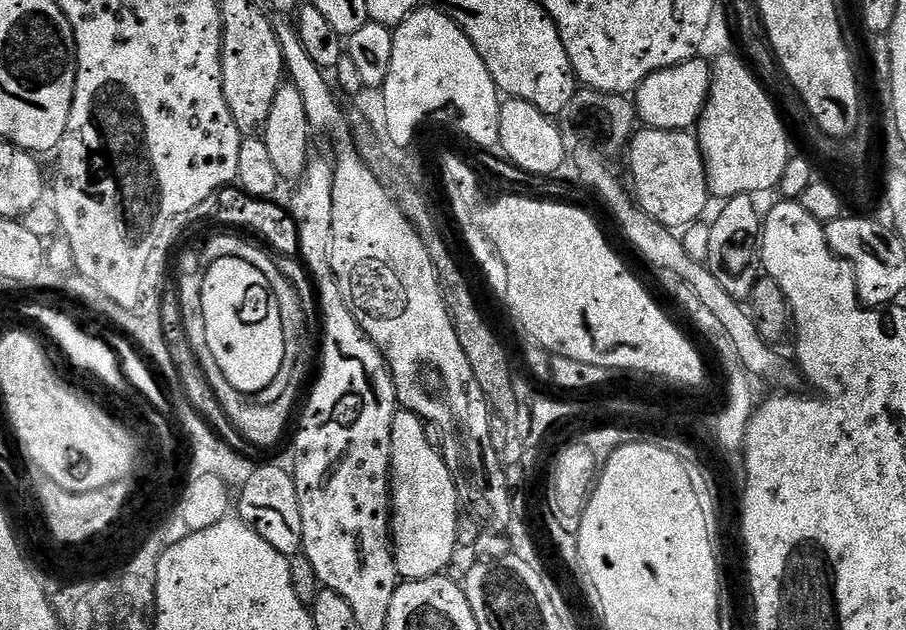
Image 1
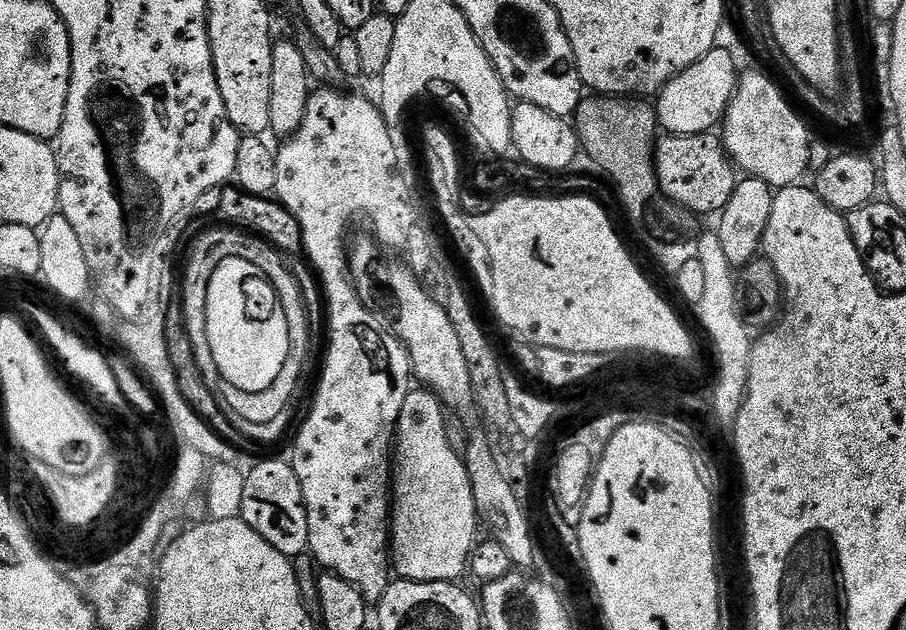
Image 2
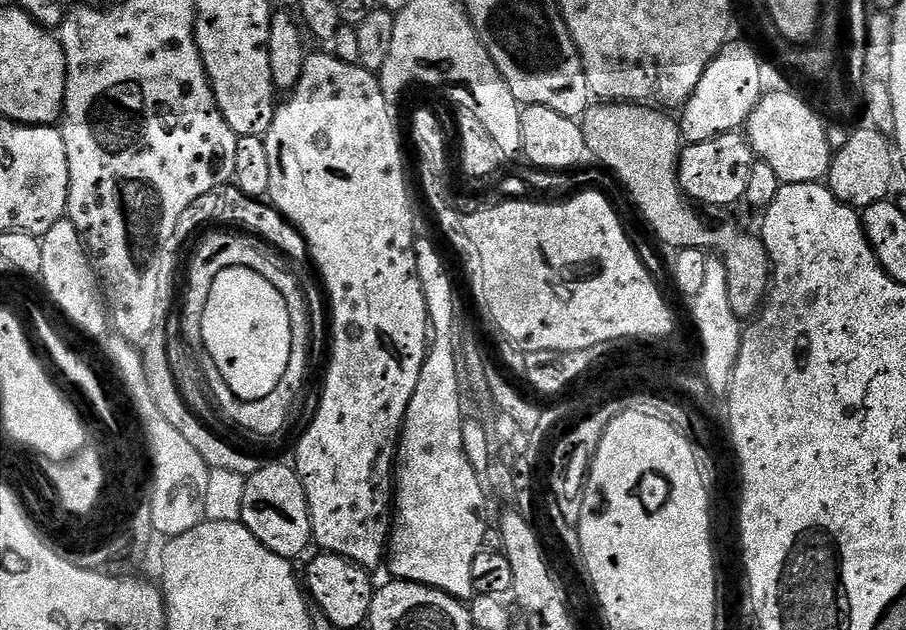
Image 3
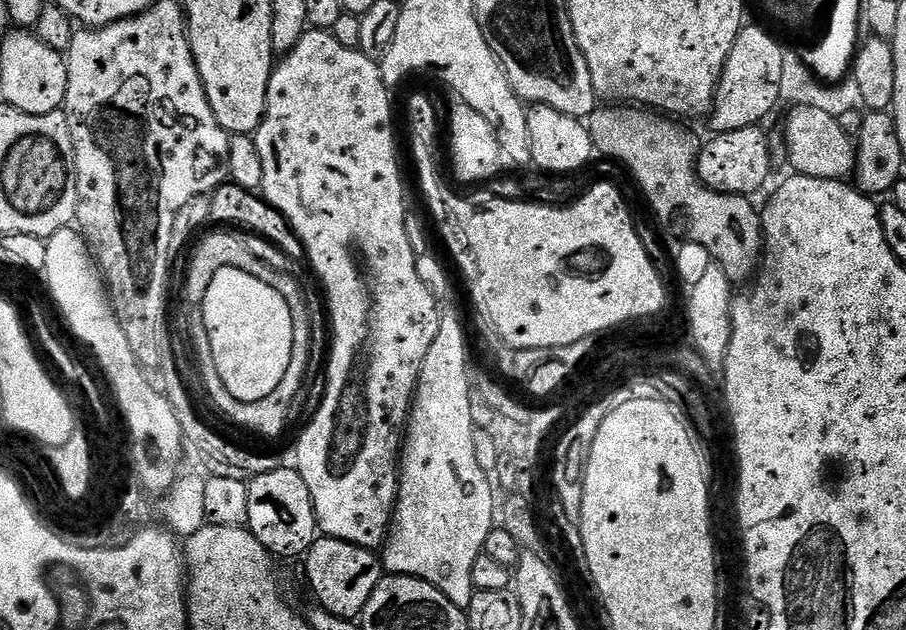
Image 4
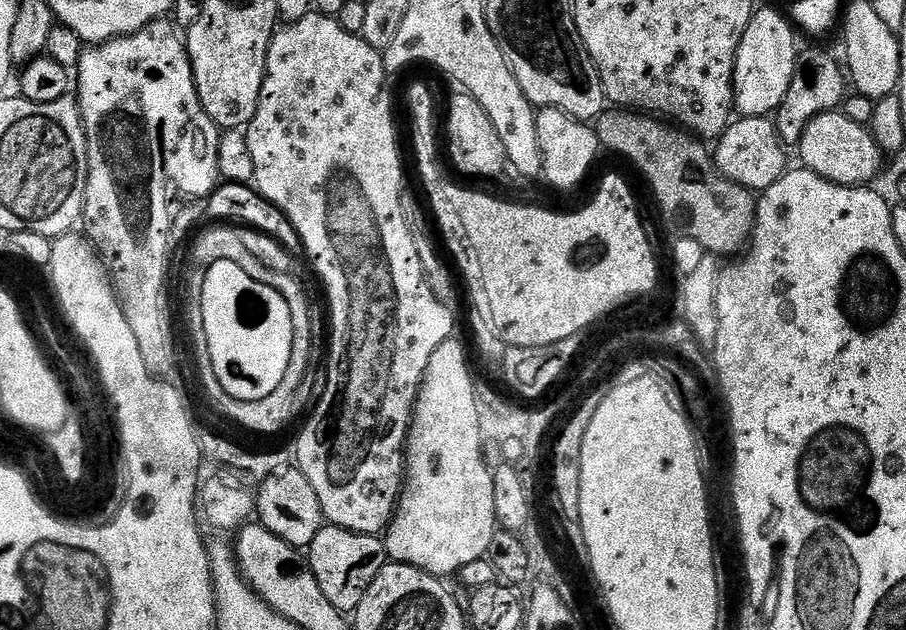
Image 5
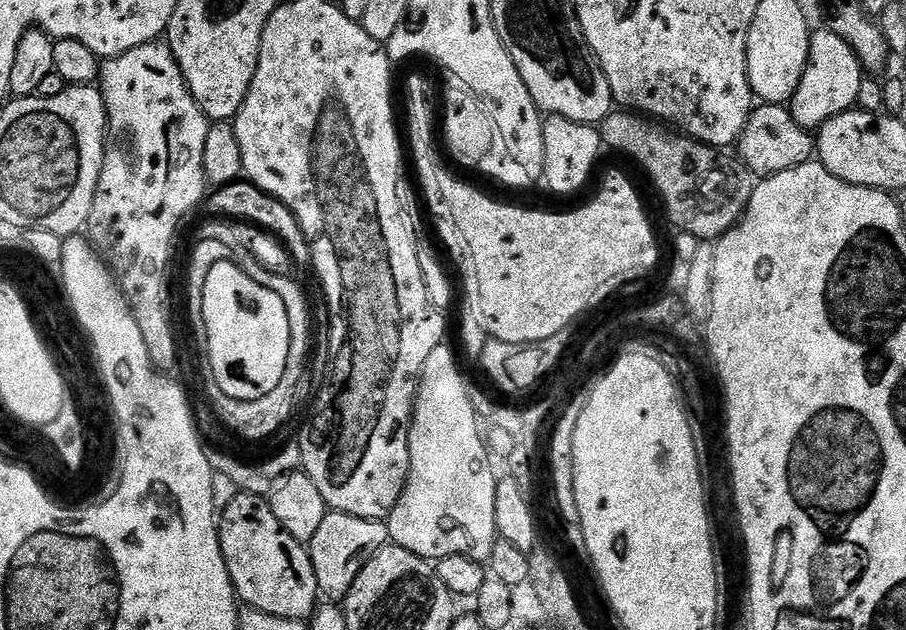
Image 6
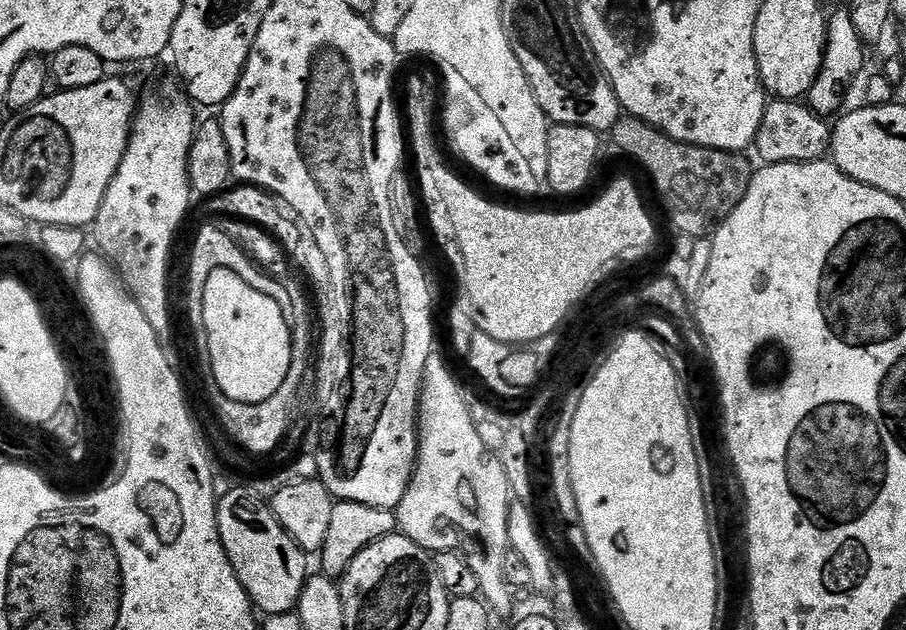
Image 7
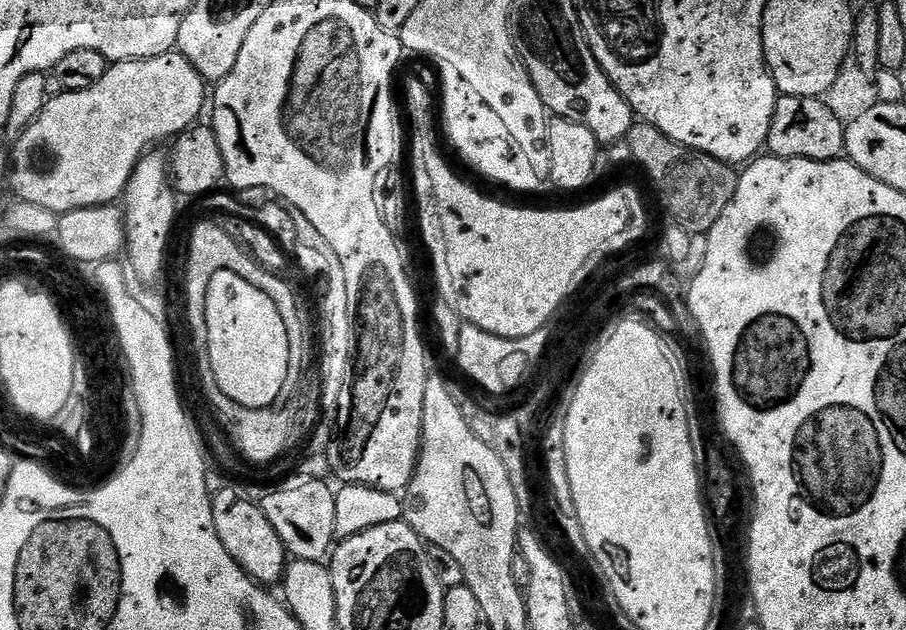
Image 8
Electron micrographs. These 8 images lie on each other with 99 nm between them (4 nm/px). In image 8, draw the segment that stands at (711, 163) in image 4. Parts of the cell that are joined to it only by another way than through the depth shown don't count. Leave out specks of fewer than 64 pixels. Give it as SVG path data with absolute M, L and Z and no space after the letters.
M777 95L774 122L770 122L767 151L778 158L807 160L838 160L845 155L845 124L838 120L823 99L815 96Z

